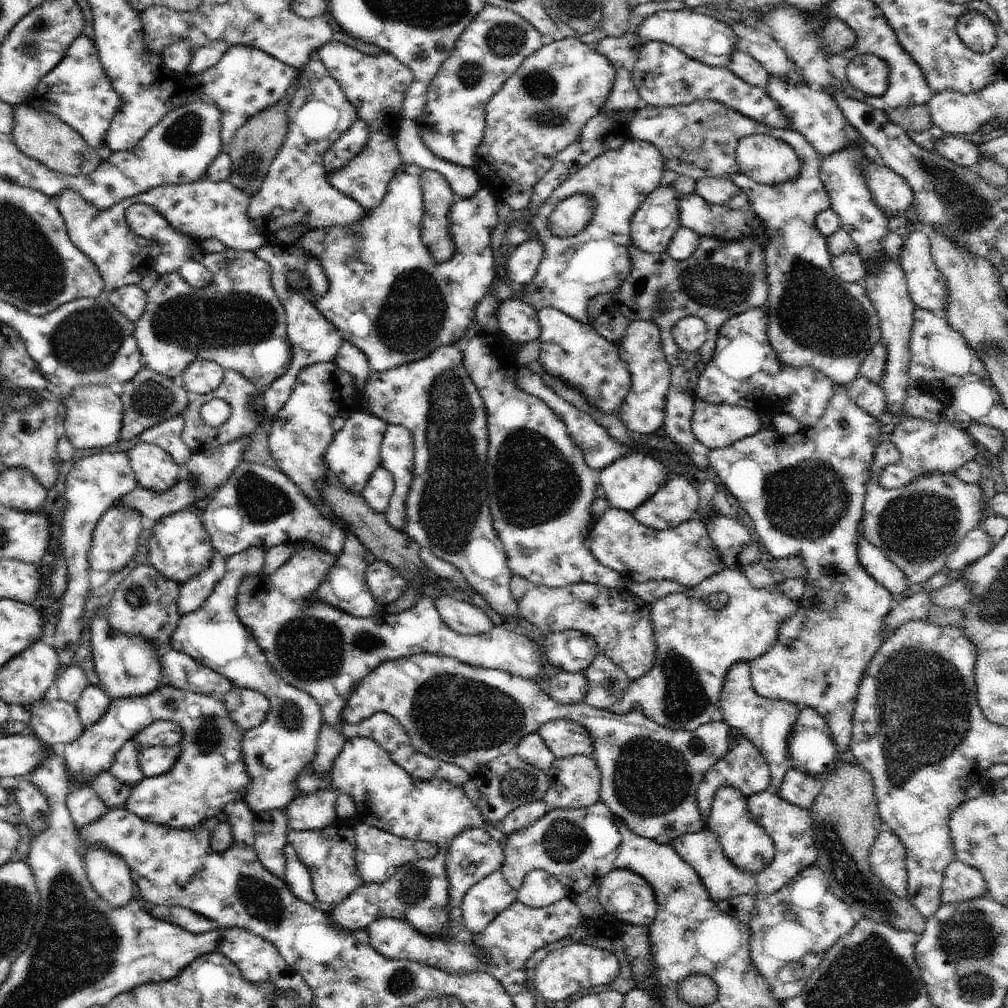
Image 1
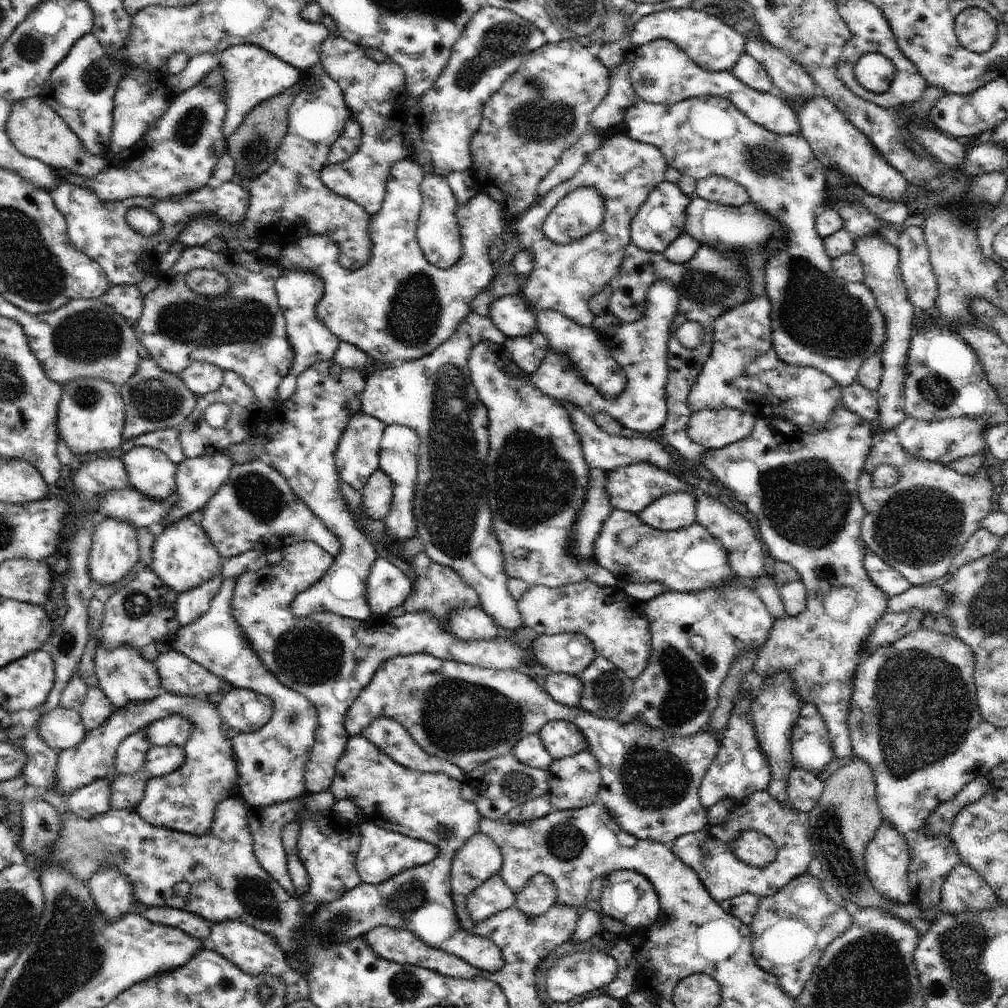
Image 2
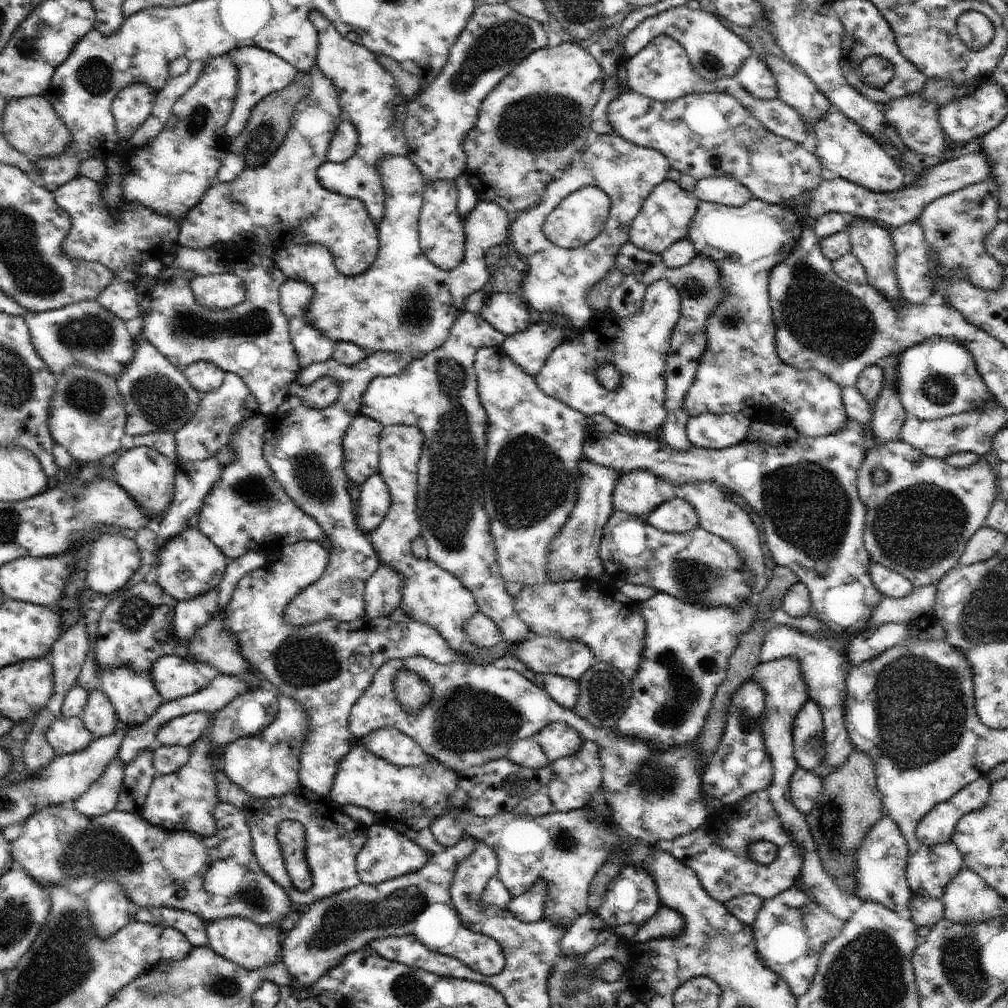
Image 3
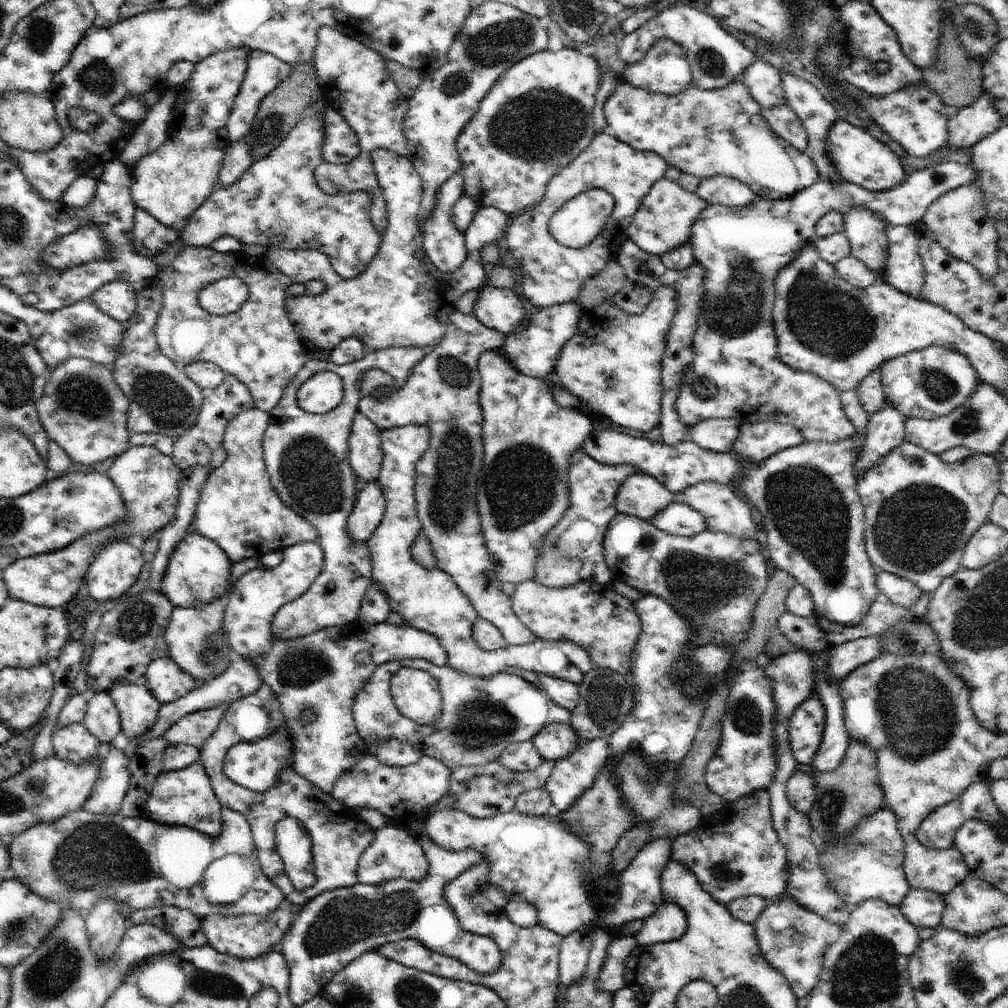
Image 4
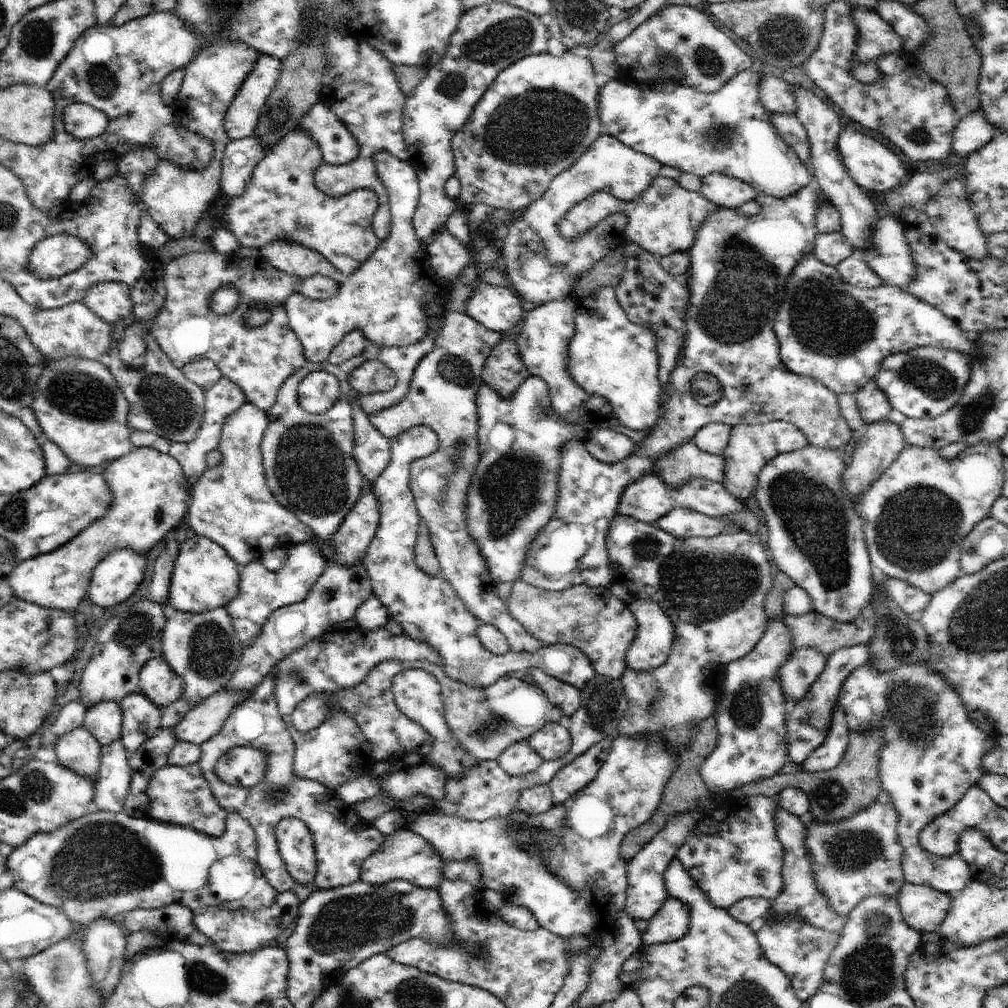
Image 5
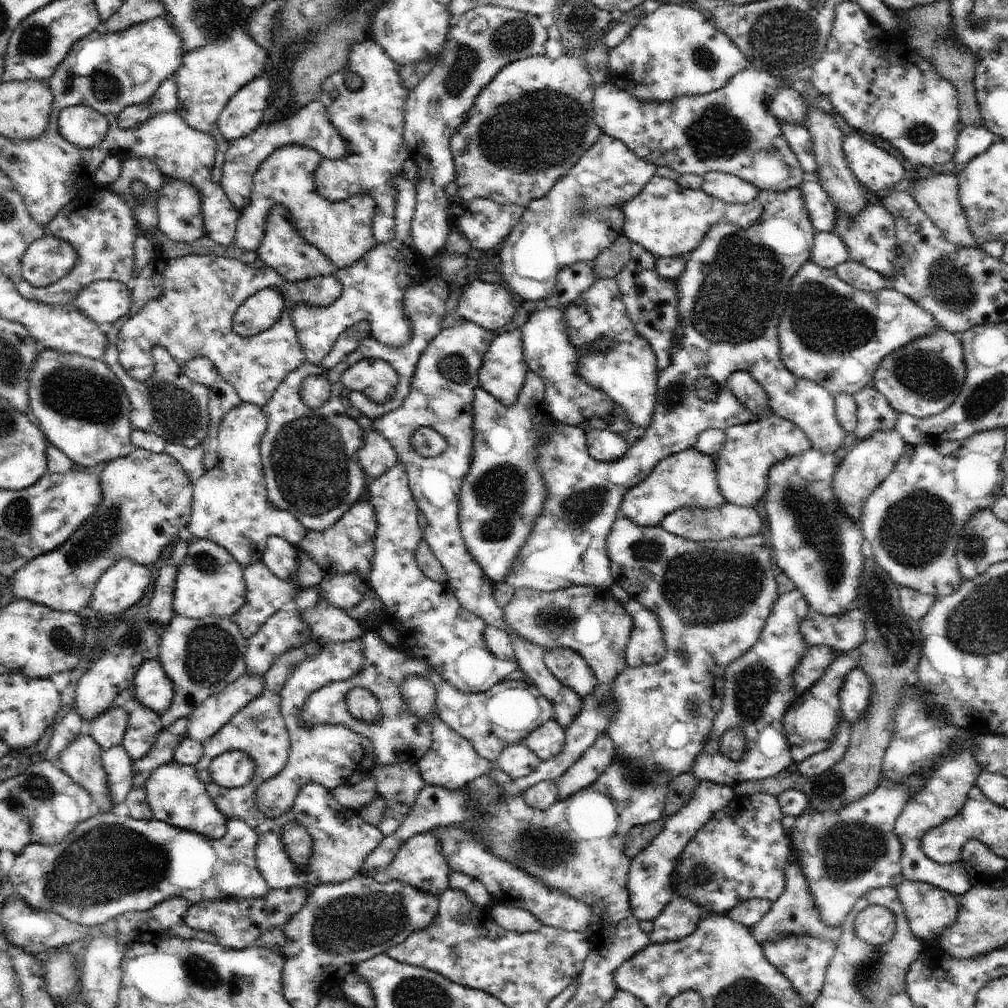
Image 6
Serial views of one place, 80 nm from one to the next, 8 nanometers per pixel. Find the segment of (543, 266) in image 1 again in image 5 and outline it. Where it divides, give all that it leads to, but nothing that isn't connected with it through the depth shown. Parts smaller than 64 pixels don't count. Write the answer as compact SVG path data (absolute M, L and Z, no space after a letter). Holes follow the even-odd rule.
M601 134L568 170L561 172L552 180L542 198L521 211L516 220L508 226L508 235L498 244L498 247L504 256L506 267L504 273L512 286L512 290L520 298L524 298L528 302L536 302L537 305L568 298L579 278L586 274L597 260L606 256L614 248L628 242L625 237L628 217L624 213L608 215L589 231L583 232L581 237L571 241L565 240L560 234L559 223L561 219L574 205L583 202L595 192L608 192L608 194L624 200L624 202L633 201L651 185L661 166L655 158L632 150L617 138Z

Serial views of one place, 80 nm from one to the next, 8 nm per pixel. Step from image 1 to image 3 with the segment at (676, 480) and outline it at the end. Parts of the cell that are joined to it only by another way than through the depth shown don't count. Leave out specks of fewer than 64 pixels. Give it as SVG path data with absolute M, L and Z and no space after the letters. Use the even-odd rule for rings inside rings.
M672 498L656 510L652 510L645 521L649 526L668 533L690 532L699 528L699 516L694 506L684 498Z

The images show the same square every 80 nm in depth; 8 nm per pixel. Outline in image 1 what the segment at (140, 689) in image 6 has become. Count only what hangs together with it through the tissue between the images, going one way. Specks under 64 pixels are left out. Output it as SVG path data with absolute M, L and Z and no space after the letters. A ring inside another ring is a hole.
M171 649L160 658L163 684L189 693L220 697L234 685L224 675L197 663L187 654Z

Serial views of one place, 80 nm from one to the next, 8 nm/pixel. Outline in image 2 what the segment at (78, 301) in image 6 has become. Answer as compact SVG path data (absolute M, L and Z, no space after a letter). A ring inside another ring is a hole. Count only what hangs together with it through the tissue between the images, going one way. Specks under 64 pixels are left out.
M136 285L111 286L99 299L130 323L141 317L144 296Z

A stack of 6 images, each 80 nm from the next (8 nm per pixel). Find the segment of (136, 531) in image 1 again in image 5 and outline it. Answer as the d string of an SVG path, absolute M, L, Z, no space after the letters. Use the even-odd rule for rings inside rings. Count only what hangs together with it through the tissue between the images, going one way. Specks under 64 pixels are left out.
M132 549L112 551L93 570L87 596L100 608L128 603L146 574L146 557Z

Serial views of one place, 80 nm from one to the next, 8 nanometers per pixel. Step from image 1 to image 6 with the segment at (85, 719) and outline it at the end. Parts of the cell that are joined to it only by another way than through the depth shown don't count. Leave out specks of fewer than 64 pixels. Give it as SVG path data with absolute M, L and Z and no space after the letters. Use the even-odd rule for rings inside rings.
M118 707L90 722L83 730L105 750L122 744L128 721L129 713Z

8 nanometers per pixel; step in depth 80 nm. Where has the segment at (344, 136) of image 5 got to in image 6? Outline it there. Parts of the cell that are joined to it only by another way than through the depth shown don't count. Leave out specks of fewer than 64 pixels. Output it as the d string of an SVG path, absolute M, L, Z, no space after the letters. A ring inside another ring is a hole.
M314 100L297 110L290 118L265 123L262 121L249 135L230 141L225 154L222 180L223 191L239 212L251 203L254 173L260 165L277 150L285 146L298 145L319 152L324 159L339 159L347 153L346 141L331 126L325 117L324 105Z

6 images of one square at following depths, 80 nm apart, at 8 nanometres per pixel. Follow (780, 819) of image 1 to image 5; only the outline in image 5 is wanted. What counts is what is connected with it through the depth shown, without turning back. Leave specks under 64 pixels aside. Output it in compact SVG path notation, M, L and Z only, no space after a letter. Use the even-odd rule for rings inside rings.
M766 795L751 797L726 796L723 803L706 815L678 849L677 856L690 878L700 887L709 901L718 908L730 908L746 897L762 897L769 901L778 898L783 887L784 845L778 840L775 814L777 800Z

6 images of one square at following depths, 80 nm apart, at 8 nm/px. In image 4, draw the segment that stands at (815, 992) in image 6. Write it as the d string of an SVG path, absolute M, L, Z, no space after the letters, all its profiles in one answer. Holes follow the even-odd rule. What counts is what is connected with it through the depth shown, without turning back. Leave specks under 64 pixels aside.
M778 898L774 904L766 906L753 926L761 956L790 982L796 998L808 996L818 982L824 954L838 940L841 927L800 906L794 898Z

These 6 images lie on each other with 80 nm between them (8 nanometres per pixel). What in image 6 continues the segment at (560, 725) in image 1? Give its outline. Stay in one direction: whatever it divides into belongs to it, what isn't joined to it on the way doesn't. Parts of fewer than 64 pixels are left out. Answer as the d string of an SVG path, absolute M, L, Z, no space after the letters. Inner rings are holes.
M552 718L544 722L536 730L532 731L523 743L530 749L541 761L547 761L560 754L563 750L566 738L565 730Z

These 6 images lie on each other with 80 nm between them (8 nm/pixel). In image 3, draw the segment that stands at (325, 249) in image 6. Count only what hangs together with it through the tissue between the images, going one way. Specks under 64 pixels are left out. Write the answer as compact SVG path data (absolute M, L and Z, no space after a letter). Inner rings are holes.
M318 66L310 70L310 76L312 76L310 94L306 94L306 98L302 98L296 104L292 112L292 128L278 151L268 162L254 170L246 169L233 182L211 187L200 203L192 208L179 224L180 234L177 239L179 246L208 249L217 243L226 244L230 241L244 247L262 245L279 251L290 246L316 242L330 250L330 254L334 256L334 266L343 276L354 277L370 268L378 255L378 232L375 223L368 215L364 202L360 202L358 198L326 190L317 178L317 171L327 162L326 154L328 154L330 142L337 133L340 122L345 119L345 115L340 110L340 94L336 86L318 70Z

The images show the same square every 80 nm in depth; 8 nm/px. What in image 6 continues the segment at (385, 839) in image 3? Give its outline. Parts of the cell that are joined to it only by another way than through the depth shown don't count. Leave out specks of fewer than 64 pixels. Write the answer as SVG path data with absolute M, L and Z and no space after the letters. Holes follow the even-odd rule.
M428 833L414 835L401 846L400 852L387 867L373 869L370 873L364 873L364 875L375 878L376 881L381 883L400 881L421 890L422 893L428 893L439 898L449 888L448 876L450 871L439 836L436 833Z

